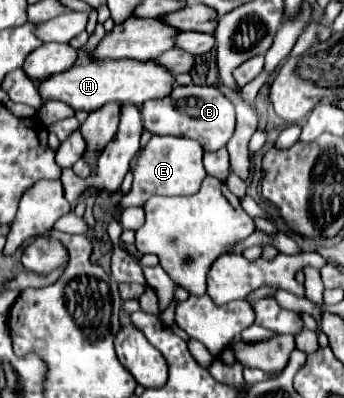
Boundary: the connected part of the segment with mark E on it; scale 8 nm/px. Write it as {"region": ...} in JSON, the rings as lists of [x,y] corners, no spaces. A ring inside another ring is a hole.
{"region":[[[153,135],[147,147],[139,151],[137,165],[133,167],[133,187],[123,197],[125,207],[141,207],[153,195],[193,195],[199,191],[201,181],[207,172],[203,165],[204,149],[193,139],[179,137],[161,137]]]}

